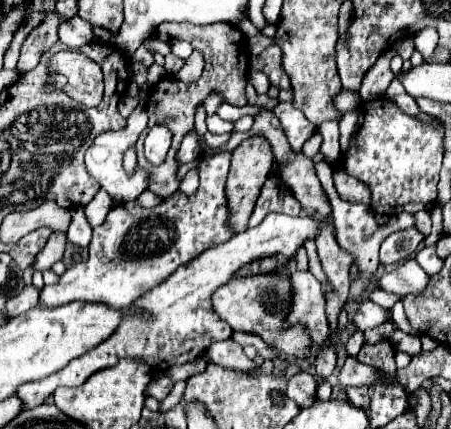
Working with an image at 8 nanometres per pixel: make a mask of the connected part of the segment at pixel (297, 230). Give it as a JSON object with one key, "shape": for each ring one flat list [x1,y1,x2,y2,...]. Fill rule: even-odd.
{"shape":[[269,213,267,219,255,227,247,229,243,233,237,233,231,237,231,241,217,245,215,249,207,249,207,253,199,255,195,261,189,261,187,265,181,265,163,285,157,285,139,301,135,301,135,307,147,309,149,313,155,313,155,321,143,321,135,317,125,317,123,325,107,339,103,345,97,345,91,349,91,353,85,353,83,357,77,357,61,369,59,373,53,373,51,377,45,377,43,381,31,381,27,385,21,385,17,389,17,395,23,399,25,409,31,409,39,403,43,403,57,387,67,385,67,387,77,387,81,385,87,377,91,377,95,371,105,369,115,365,123,357,141,357,145,359,151,369,169,369,171,365,183,365,189,361,195,361,201,357,207,347,215,341,229,339,231,327,223,323,217,313,211,309,211,293,231,281,231,277,247,263,267,259,267,257,291,257,299,249,303,249,305,241,317,239,319,229,325,225,325,221,319,221,309,215,299,215,299,217,289,217,289,215,279,215,279,213]]}

